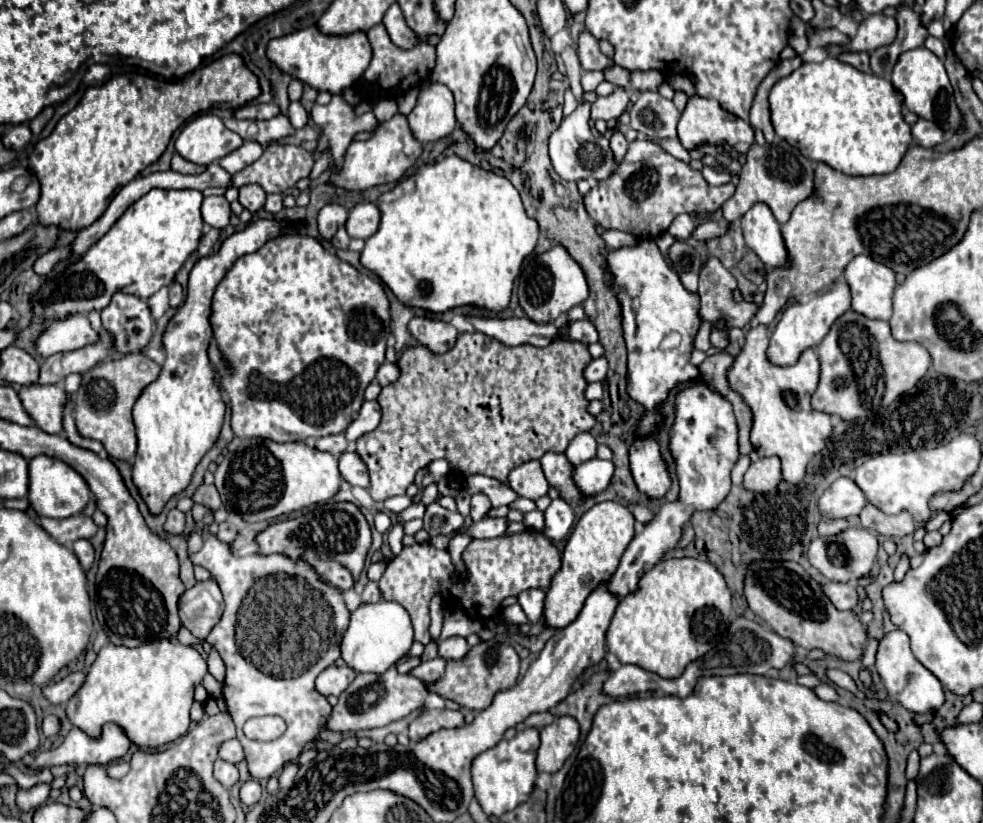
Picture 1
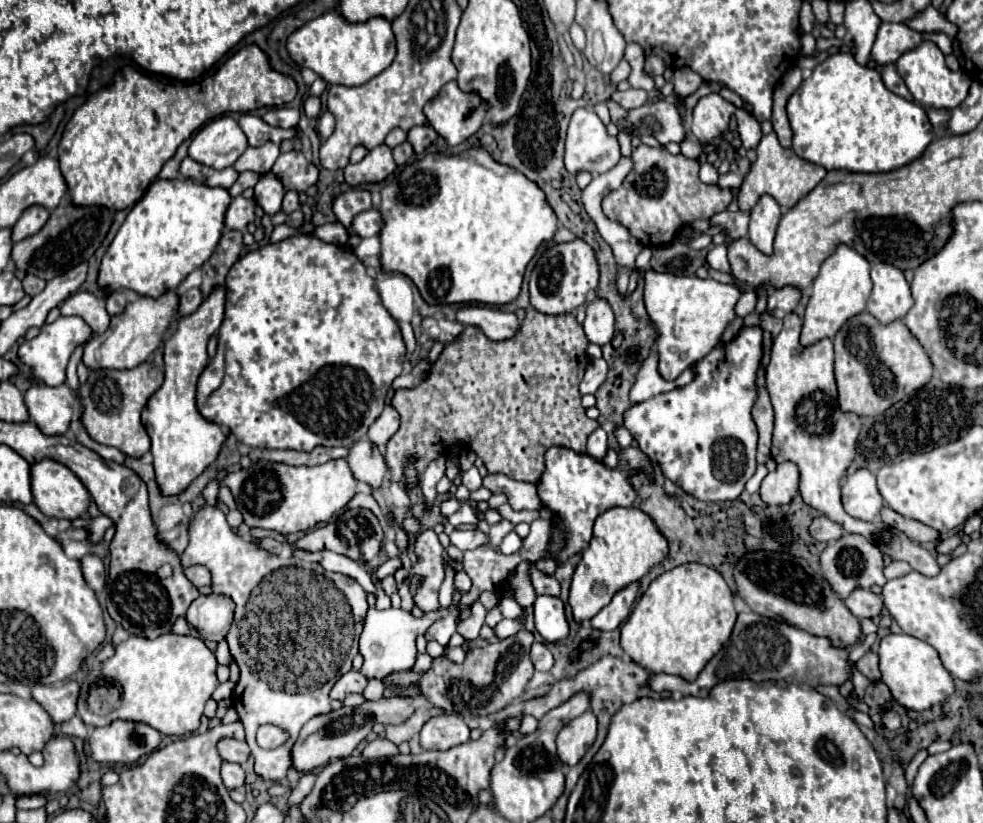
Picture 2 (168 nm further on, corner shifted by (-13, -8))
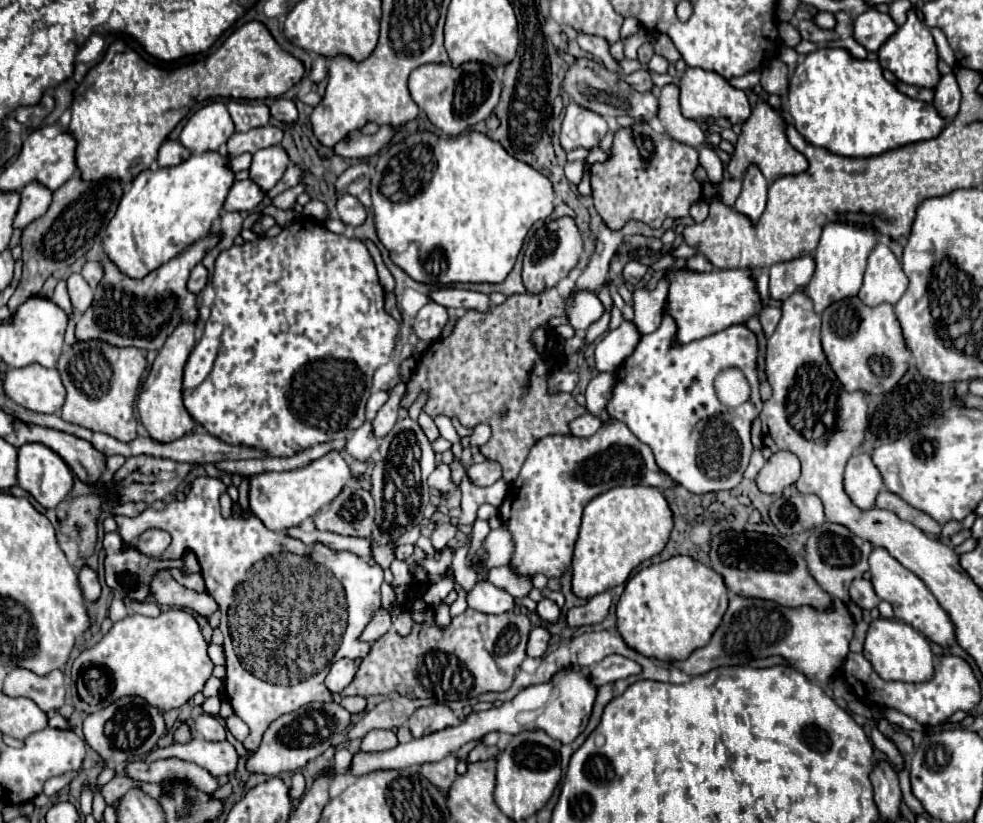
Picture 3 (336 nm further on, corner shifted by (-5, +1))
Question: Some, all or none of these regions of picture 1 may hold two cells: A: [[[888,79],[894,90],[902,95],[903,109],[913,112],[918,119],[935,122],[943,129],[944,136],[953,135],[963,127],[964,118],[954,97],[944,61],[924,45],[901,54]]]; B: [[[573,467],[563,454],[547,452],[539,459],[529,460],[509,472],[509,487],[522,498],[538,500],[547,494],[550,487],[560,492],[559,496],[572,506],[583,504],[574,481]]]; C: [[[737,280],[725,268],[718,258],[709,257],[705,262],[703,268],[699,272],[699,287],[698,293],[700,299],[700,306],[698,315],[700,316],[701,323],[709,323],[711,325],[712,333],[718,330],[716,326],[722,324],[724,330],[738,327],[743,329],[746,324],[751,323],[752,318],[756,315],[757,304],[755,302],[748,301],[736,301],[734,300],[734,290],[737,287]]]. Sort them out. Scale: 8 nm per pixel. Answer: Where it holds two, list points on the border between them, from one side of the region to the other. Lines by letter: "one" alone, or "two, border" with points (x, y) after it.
A: one
B: two, border (539, 459), (545, 479), (551, 486)
C: one

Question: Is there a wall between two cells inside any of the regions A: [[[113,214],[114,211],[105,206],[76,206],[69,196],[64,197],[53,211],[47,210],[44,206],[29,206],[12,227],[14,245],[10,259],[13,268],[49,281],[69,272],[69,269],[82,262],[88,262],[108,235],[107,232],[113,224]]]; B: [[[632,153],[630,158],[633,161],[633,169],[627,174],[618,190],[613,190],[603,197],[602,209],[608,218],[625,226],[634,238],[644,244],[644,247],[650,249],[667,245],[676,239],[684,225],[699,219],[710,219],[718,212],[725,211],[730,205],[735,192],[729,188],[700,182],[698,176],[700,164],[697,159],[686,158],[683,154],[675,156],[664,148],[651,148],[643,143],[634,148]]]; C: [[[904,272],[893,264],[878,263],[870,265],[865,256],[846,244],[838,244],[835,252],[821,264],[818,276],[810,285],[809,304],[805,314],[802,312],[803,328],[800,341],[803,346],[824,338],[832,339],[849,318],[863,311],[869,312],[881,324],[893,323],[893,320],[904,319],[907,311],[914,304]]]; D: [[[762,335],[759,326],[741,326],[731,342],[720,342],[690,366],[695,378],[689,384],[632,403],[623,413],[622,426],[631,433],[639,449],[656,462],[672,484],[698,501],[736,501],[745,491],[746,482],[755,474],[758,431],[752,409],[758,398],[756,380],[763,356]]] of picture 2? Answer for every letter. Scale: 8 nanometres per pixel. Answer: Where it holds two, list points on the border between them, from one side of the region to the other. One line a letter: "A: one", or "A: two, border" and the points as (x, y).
A: two, border (50, 211), (44, 224), (35, 233), (14, 243)
B: one
C: two, border (872, 265), (869, 270), (872, 285), (866, 299), (866, 310)
D: one

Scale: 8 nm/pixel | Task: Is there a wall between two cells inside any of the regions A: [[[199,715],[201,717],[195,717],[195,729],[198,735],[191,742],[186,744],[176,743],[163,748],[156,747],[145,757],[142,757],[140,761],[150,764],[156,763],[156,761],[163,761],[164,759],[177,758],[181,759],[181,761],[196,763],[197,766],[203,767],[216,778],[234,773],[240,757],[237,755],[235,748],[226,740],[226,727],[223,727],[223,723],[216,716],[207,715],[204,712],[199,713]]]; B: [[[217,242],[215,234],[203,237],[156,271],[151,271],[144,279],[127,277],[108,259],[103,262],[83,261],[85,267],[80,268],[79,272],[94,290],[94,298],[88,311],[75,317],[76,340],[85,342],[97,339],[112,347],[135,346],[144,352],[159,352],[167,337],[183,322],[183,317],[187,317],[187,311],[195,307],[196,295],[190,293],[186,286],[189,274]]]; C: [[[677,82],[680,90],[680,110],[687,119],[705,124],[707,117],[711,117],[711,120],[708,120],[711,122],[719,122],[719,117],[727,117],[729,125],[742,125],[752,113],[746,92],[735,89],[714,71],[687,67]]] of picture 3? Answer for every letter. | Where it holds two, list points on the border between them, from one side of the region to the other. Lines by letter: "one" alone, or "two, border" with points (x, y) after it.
A: two, border (197, 735), (201, 735), (206, 740), (225, 740)
B: two, border (103, 262), (102, 277), (95, 289)
C: one

